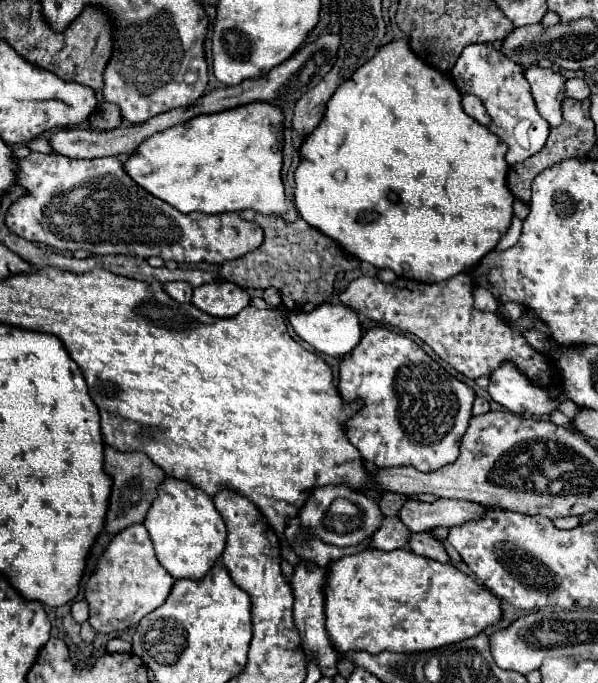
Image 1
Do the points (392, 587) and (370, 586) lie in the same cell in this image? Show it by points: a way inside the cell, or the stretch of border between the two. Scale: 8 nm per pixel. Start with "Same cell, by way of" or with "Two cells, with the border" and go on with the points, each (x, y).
Same cell, by way of (381, 589)

